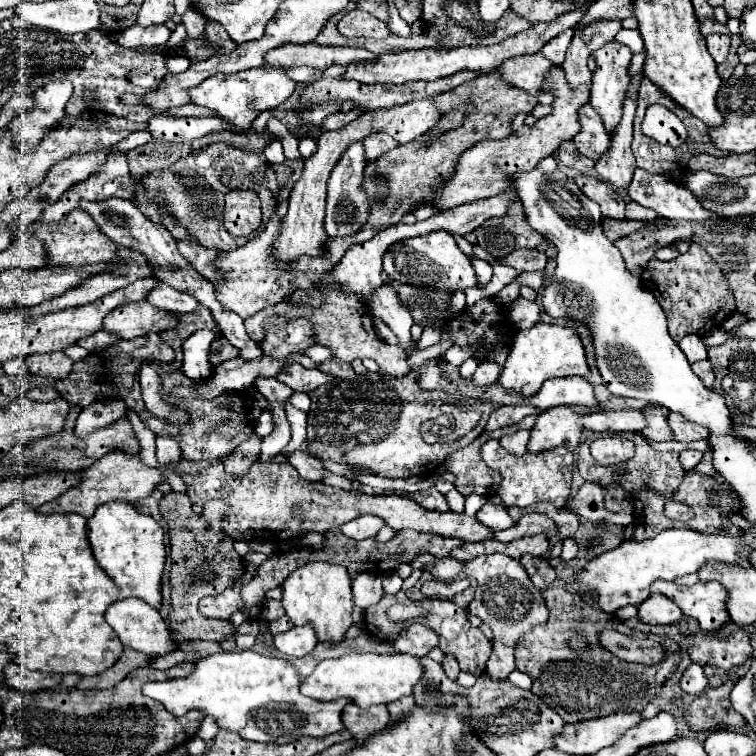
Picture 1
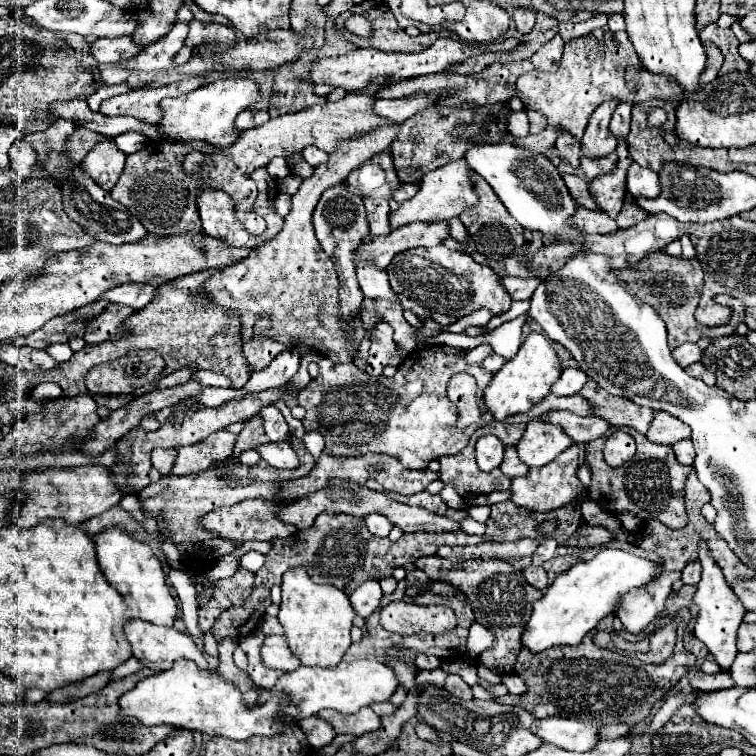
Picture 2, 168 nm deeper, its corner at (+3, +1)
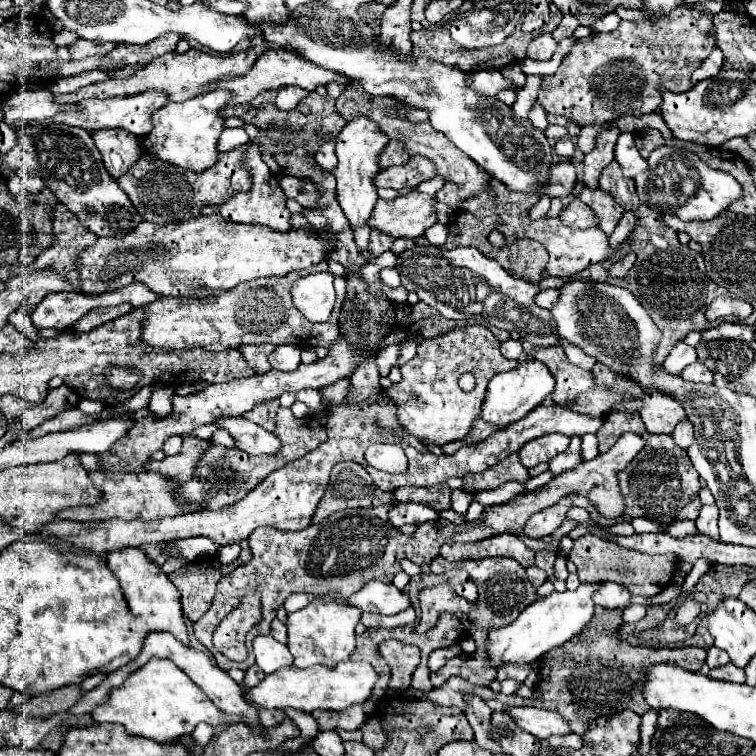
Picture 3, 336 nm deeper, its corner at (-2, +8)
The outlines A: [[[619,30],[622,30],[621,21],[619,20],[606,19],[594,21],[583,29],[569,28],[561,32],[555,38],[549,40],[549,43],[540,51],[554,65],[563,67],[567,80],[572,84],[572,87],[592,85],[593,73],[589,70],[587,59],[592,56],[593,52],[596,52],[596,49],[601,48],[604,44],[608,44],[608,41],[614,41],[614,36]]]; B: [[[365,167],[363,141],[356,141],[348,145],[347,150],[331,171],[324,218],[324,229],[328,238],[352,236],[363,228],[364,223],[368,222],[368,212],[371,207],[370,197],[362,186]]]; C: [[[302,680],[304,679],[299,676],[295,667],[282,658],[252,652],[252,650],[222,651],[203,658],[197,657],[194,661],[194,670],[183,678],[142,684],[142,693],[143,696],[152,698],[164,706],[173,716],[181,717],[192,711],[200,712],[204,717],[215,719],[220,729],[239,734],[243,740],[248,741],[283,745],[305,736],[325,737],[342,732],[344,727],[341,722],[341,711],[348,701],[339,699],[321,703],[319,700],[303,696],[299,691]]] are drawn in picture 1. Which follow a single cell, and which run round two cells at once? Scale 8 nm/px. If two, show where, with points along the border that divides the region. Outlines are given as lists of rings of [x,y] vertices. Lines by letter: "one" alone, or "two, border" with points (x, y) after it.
A: two, border (574, 29), (565, 50), (562, 65)
B: one
C: one

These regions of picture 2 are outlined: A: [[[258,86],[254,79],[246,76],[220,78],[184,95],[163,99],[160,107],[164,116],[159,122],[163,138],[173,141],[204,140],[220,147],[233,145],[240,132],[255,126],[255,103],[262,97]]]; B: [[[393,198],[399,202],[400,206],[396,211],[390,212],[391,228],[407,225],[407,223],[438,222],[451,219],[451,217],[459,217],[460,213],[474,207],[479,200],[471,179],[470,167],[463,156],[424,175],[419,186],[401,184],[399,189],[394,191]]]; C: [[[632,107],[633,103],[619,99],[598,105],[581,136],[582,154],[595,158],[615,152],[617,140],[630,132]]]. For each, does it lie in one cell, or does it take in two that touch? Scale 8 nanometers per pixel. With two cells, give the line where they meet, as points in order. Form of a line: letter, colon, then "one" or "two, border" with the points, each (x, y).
A: two, border (253, 109), (245, 108), (233, 120), (233, 126), (239, 132)
B: two, border (419, 186), (410, 198), (400, 204)
C: two, border (620, 101), (611, 114), (609, 121), (611, 132), (618, 138)

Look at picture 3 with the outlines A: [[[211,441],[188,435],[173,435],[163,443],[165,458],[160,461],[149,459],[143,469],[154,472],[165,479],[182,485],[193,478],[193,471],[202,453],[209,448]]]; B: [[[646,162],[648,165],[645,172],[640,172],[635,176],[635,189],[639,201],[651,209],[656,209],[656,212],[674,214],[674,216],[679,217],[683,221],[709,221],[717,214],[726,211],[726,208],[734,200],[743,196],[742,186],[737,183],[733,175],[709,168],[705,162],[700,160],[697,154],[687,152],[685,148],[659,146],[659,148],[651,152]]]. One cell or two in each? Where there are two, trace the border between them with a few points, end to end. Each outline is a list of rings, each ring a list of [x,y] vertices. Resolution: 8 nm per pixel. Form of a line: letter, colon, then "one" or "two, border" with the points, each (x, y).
A: two, border (183, 436), (181, 449), (175, 454), (166, 455)
B: one

